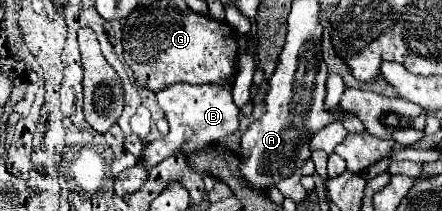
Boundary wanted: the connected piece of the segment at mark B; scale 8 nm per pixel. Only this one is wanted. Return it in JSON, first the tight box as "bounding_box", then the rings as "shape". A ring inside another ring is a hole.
{"bounding_box":[141,80,239,168],"shape":[[[219,80],[205,86],[193,86],[193,84],[173,84],[161,92],[157,92],[159,106],[163,108],[169,124],[169,134],[149,142],[141,152],[141,166],[153,168],[161,160],[169,158],[173,152],[187,156],[189,152],[195,152],[199,148],[209,148],[217,140],[237,132],[239,126],[239,108],[233,102],[231,96],[233,80]]]}

